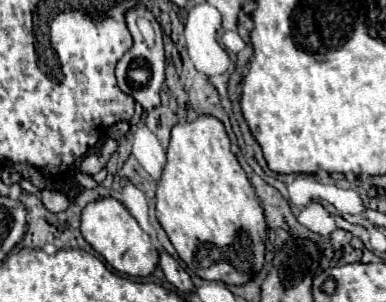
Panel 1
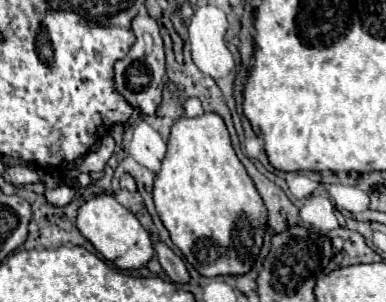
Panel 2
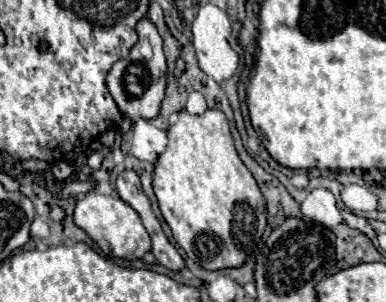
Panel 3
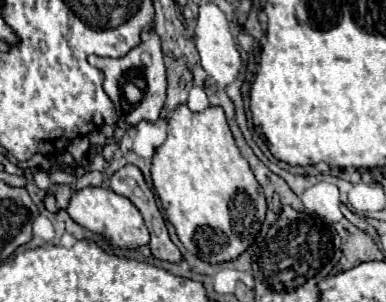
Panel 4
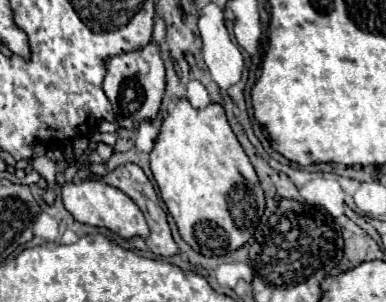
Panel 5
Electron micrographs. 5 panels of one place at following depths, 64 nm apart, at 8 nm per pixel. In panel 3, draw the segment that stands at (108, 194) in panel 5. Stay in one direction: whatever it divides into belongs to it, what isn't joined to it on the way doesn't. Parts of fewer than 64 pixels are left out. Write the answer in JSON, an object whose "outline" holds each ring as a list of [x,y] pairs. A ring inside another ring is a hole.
{"outline":[[[92,190],[88,196],[84,196],[82,200],[76,202],[74,222],[98,244],[98,248],[106,256],[122,258],[122,260],[138,260],[146,252],[150,252],[150,236],[144,230],[140,216],[136,214],[136,210],[132,206],[124,204],[124,200],[120,200],[120,198],[98,194]]]}

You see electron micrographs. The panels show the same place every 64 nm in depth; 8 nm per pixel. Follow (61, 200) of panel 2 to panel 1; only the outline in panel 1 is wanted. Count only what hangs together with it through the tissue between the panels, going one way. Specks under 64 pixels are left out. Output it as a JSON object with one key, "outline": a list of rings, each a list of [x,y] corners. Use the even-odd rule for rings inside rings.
{"outline":[[[42,190],[42,204],[46,206],[48,212],[58,214],[68,208],[68,198],[60,192],[54,192],[54,190]]]}

